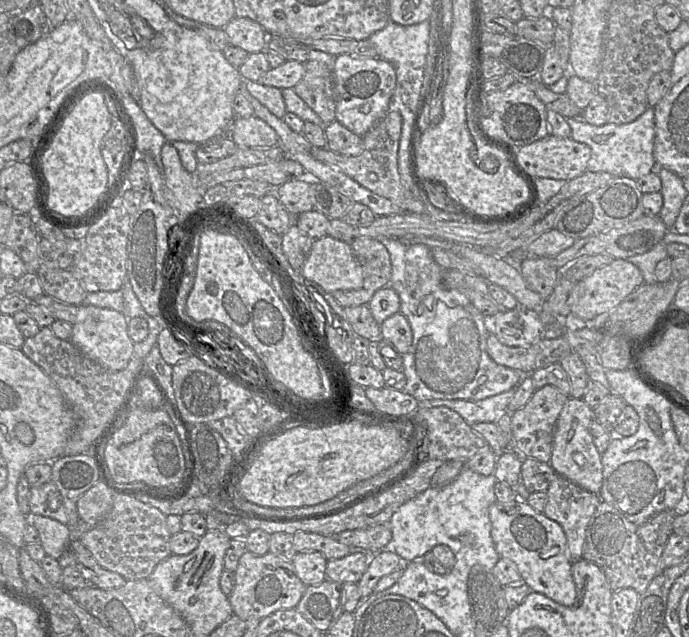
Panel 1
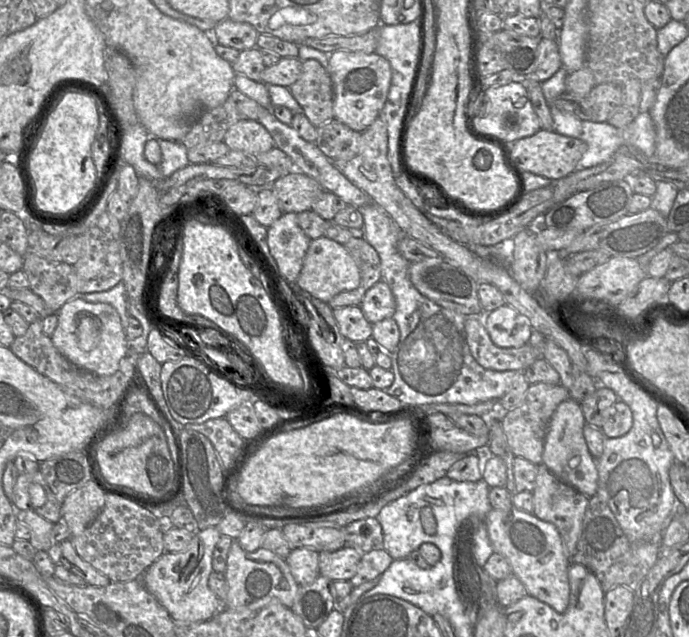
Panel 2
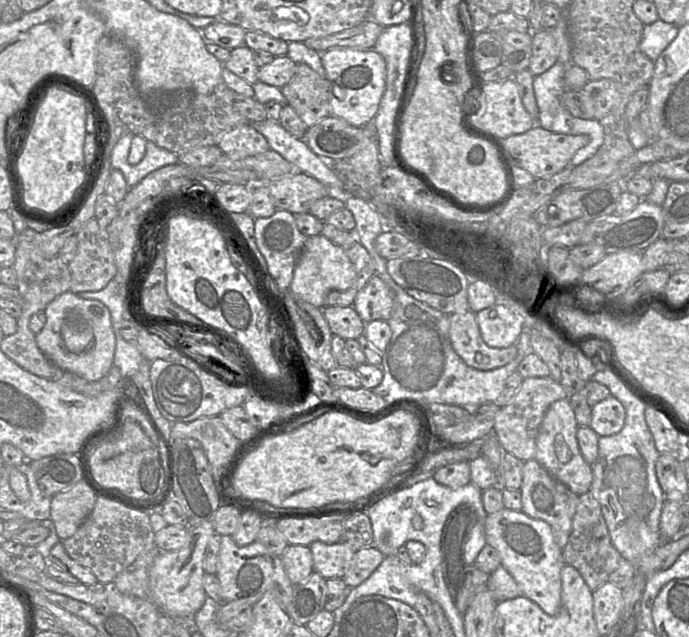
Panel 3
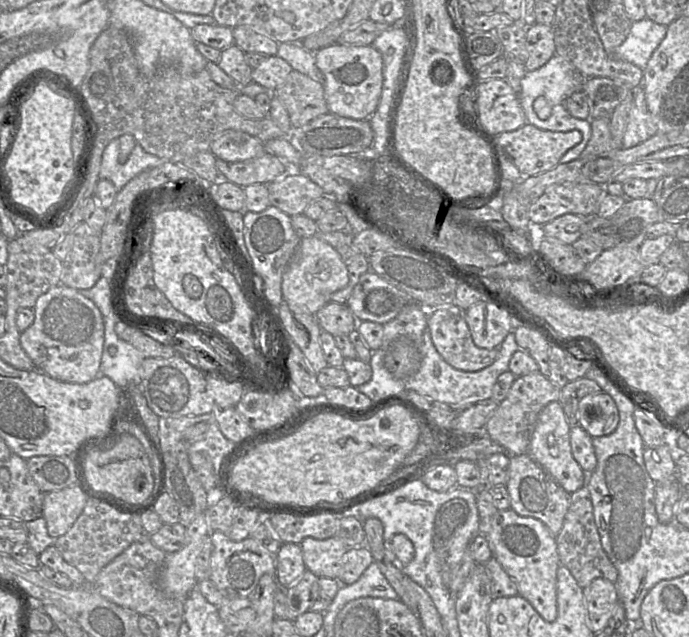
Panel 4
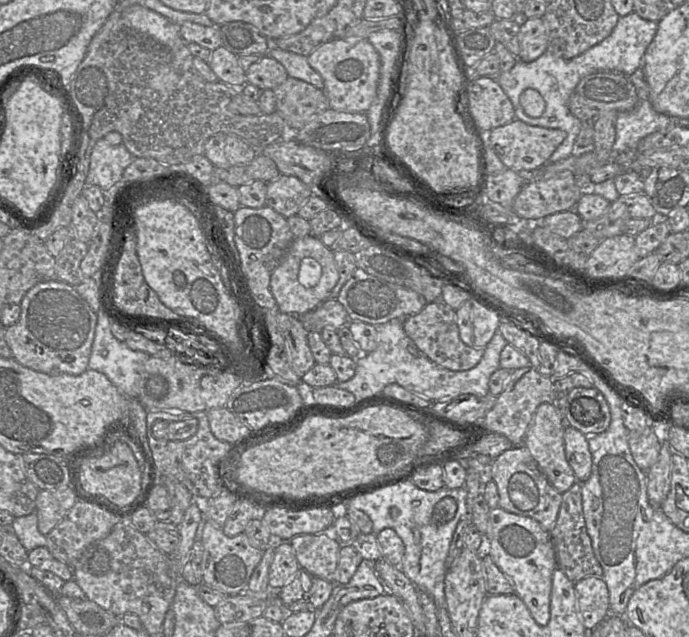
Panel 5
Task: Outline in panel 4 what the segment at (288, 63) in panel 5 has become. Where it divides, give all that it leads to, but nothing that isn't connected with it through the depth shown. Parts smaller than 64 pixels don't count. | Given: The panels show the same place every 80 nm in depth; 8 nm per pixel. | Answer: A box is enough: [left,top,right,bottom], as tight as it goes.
[276,43,324,85]

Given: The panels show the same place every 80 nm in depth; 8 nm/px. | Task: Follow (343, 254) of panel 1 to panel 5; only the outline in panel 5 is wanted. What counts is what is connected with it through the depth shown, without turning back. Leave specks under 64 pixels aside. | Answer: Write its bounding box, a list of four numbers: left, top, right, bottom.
[269,235,339,316]

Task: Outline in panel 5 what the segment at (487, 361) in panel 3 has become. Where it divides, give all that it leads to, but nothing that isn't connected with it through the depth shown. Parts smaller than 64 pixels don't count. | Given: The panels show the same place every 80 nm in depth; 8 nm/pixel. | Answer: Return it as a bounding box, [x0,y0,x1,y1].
[403,301,484,371]

